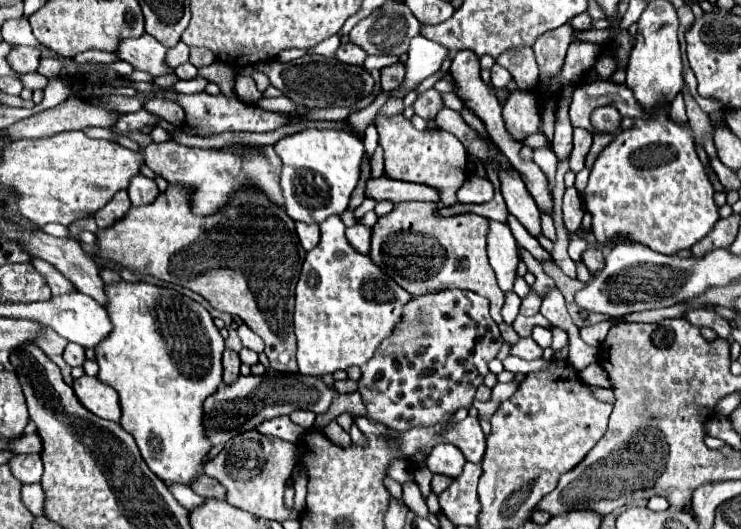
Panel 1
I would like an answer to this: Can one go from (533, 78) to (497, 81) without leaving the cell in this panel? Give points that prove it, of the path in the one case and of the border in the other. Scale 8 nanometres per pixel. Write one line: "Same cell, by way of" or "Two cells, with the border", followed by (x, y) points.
Two cells, with the border (496, 62), (499, 65), (501, 65), (501, 67), (507, 69), (507, 71), (509, 71), (509, 73), (512, 75), (512, 78)

